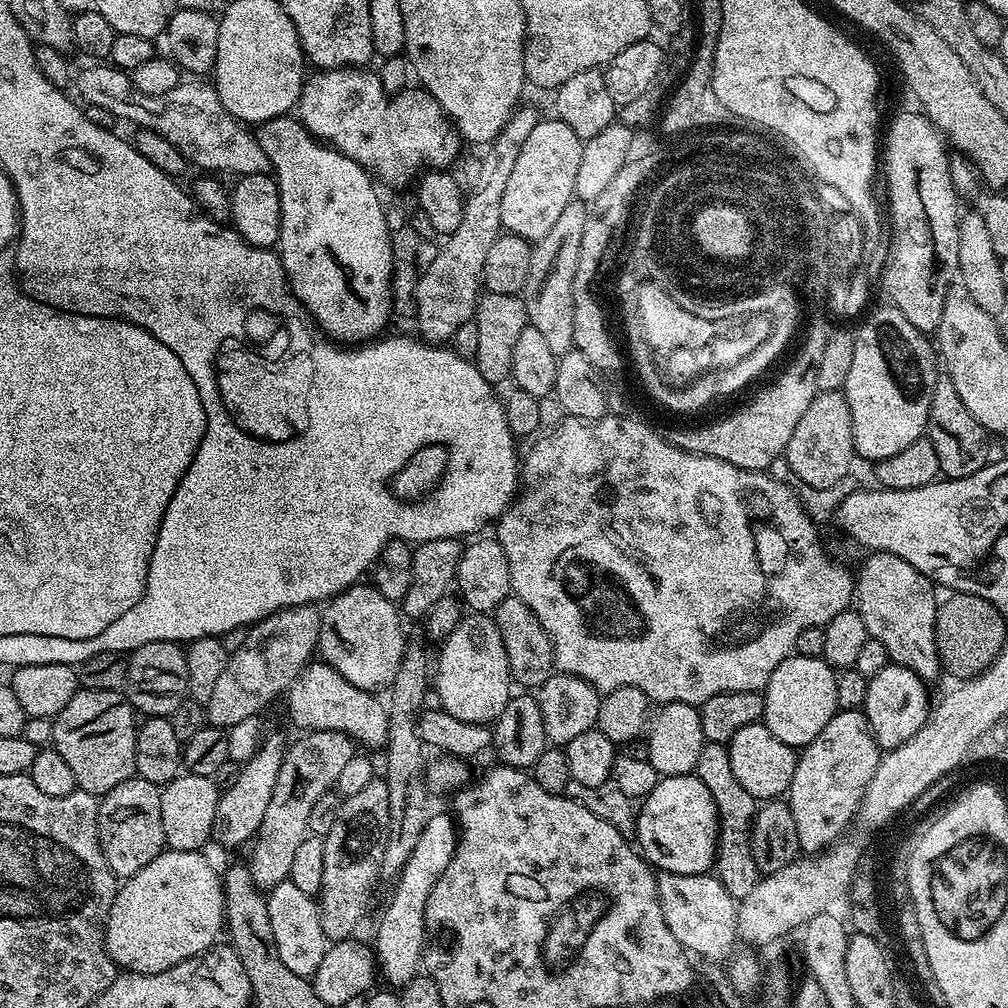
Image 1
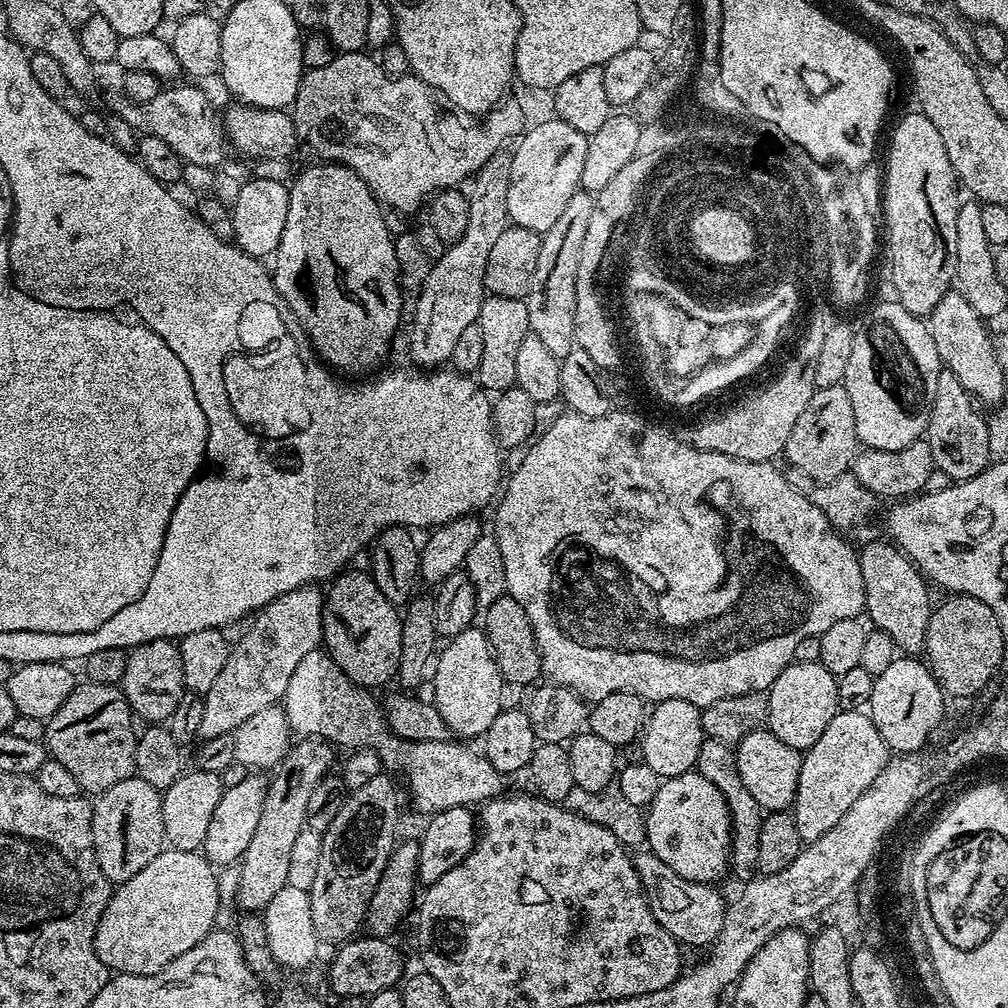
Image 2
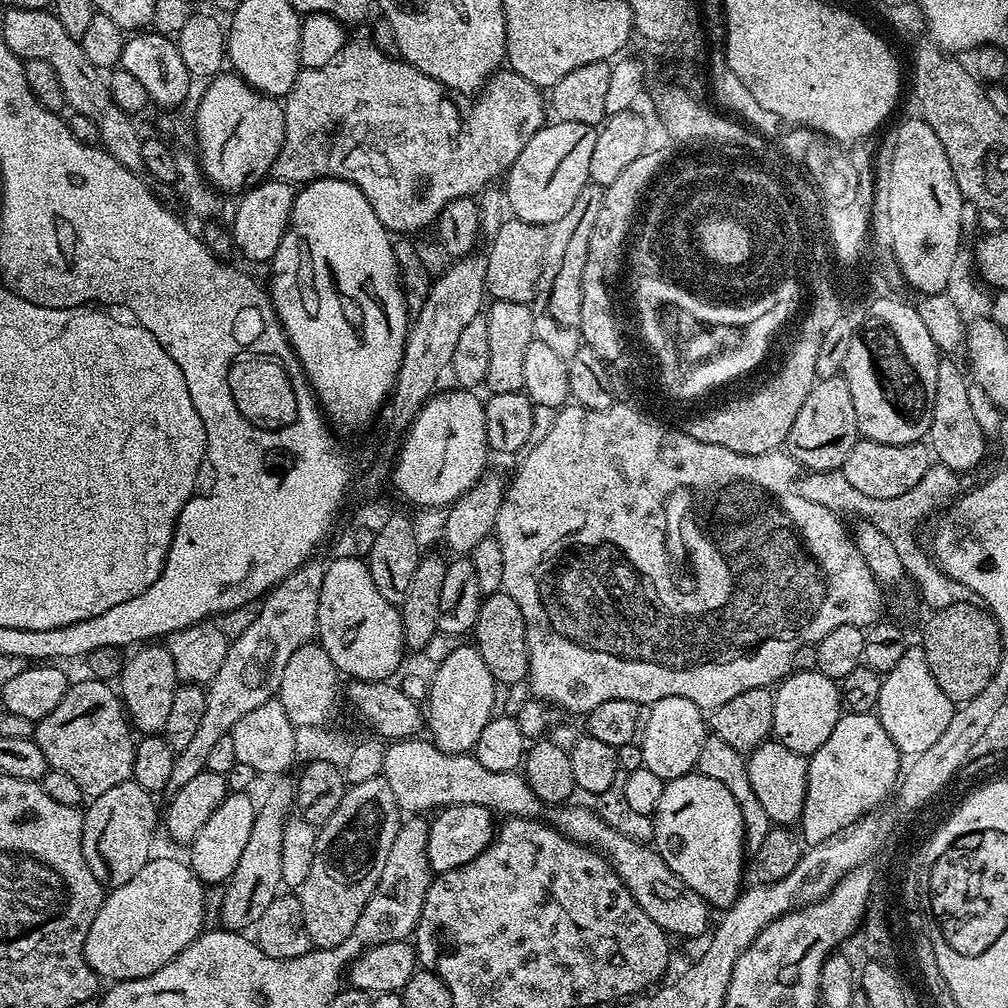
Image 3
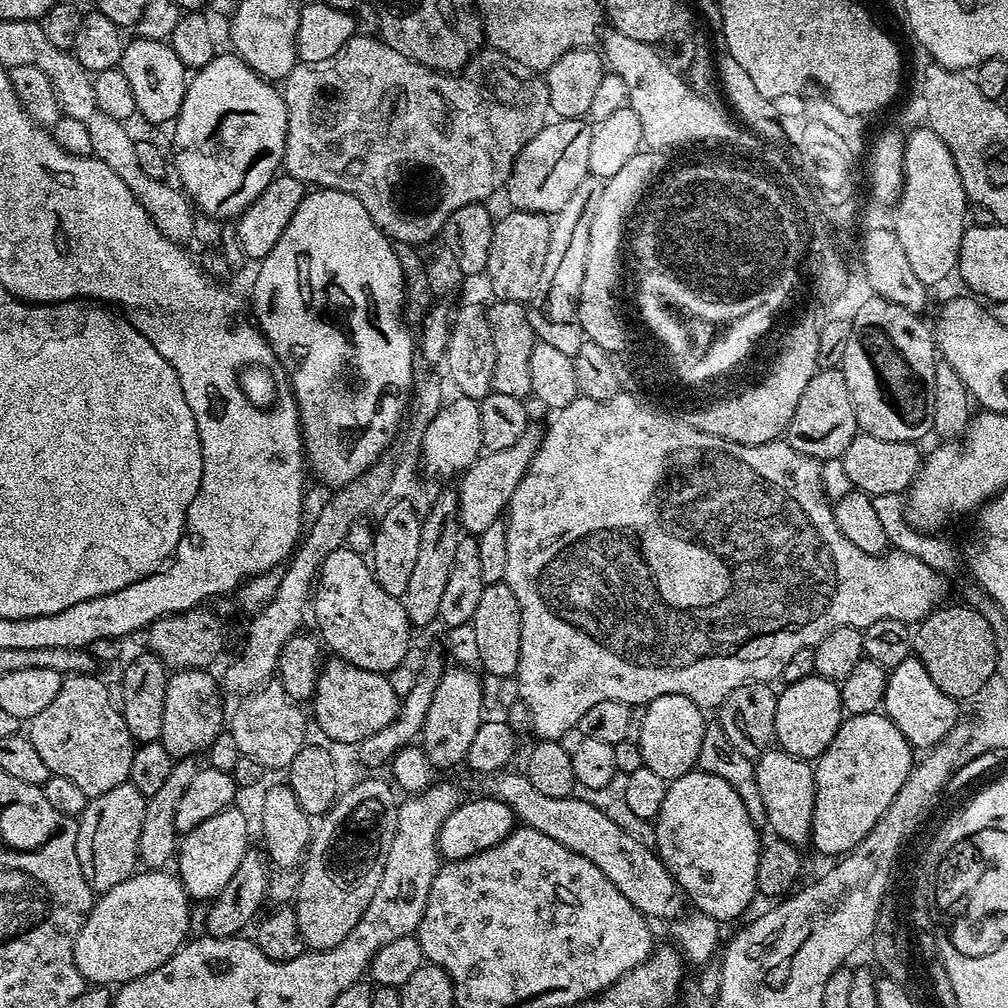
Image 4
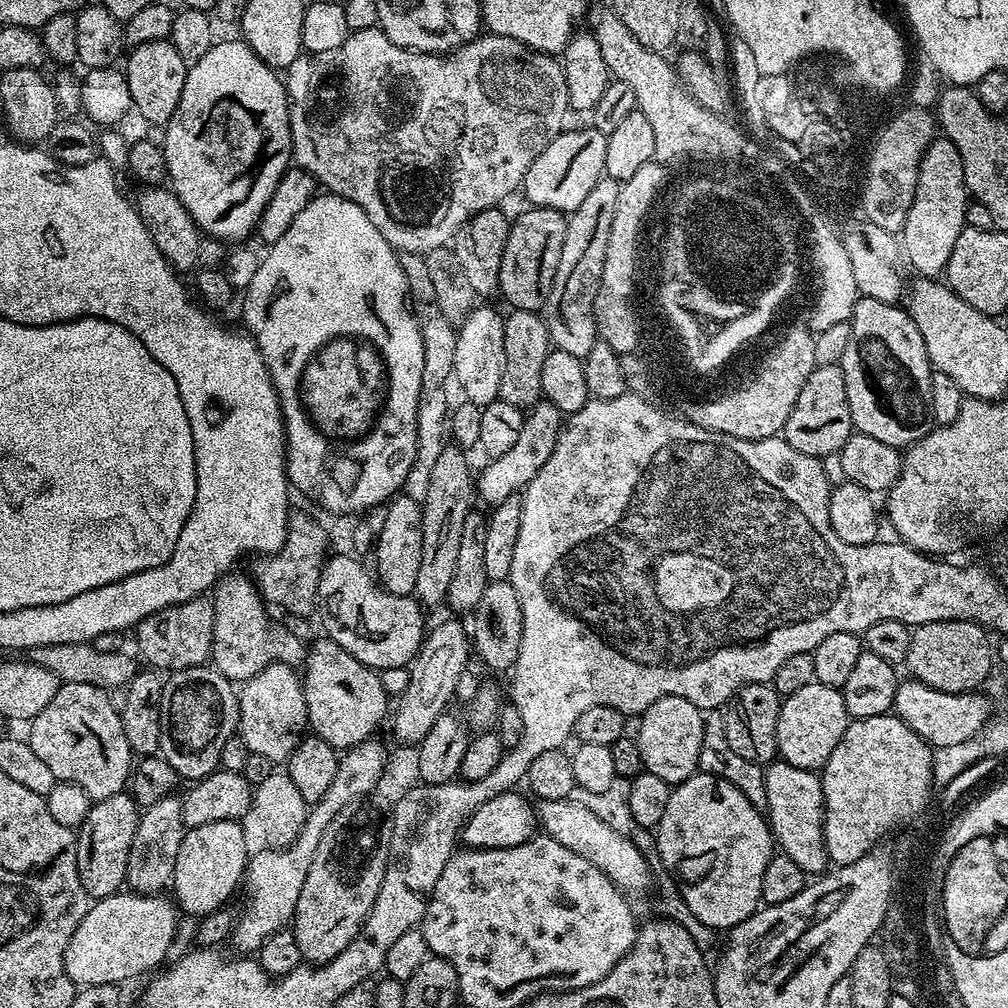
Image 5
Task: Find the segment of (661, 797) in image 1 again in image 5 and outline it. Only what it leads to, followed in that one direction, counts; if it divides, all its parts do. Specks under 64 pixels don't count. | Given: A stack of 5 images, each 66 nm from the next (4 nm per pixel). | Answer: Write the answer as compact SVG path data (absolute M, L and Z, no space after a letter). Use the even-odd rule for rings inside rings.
M697 771L689 780L673 787L662 822L654 830L654 852L670 871L681 876L680 897L690 906L690 914L714 930L731 930L761 907L762 878L774 855L774 837L765 813L755 808L738 786L730 786L730 782L708 772Z

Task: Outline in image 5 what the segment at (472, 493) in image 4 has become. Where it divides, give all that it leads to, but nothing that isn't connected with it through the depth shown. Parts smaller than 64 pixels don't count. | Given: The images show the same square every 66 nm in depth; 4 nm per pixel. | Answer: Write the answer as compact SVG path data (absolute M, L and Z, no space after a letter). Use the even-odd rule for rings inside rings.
M541 399L539 404L533 404L527 409L522 426L522 434L516 441L514 447L506 450L506 454L491 457L484 469L479 469L474 480L474 492L488 503L495 506L506 502L506 498L517 495L521 490L528 487L528 483L546 466L546 458L554 454L554 446L560 437L560 429L564 427L565 417L549 400Z

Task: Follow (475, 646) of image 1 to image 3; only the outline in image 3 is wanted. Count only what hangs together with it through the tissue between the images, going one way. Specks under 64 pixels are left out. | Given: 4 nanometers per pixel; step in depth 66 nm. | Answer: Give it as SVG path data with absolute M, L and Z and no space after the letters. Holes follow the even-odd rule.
M475 646L454 649L430 676L426 732L432 743L443 752L471 753L482 730L486 730L486 722L490 722L497 711L496 691L496 679L490 674L490 666L482 662L480 651Z

